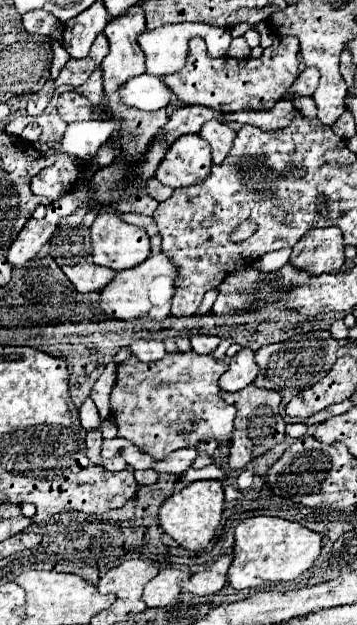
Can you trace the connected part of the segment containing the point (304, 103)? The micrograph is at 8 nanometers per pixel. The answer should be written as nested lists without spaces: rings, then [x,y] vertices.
[[[286,93],[284,97],[290,97],[290,99],[294,101],[296,109],[298,109],[302,115],[308,115],[308,117],[314,117],[314,115],[316,115],[316,113],[314,113],[314,101],[312,101],[312,99],[308,99],[308,97],[294,97],[294,95],[290,95],[290,93]]]

